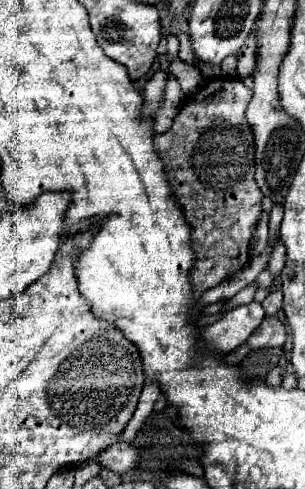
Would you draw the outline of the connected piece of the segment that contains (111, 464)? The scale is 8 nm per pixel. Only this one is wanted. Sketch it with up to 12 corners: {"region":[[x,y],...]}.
{"region":[[114,443],[100,463],[114,473],[128,473],[138,465],[140,449]]}

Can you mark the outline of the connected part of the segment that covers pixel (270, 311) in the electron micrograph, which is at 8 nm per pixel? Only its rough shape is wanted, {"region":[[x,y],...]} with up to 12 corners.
{"region":[[268,293],[262,301],[266,315],[282,307],[282,293]]}

